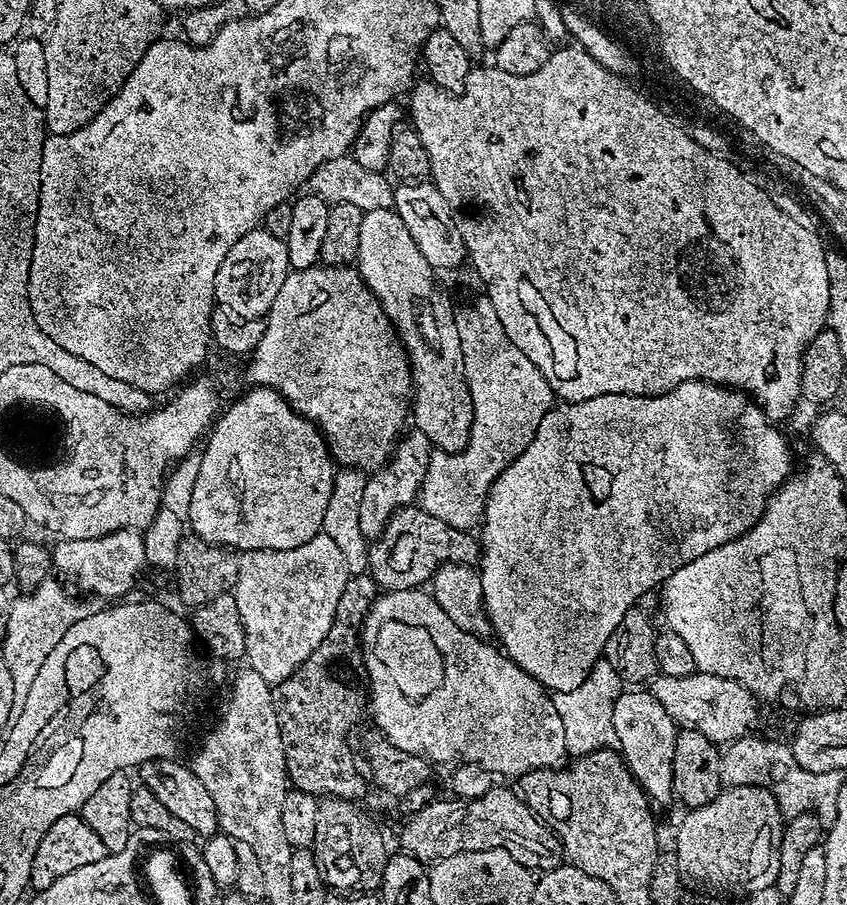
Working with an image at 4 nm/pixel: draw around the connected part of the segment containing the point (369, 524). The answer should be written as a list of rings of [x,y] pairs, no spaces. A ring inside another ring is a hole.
[[[413,427],[401,435],[386,470],[371,473],[366,479],[359,507],[359,525],[366,538],[381,536],[392,515],[401,508],[411,505],[419,497],[420,482],[424,478],[424,470],[428,467],[430,445],[426,434]]]

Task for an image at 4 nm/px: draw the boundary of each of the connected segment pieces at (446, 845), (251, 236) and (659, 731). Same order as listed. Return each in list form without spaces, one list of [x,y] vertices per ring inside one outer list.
[[[493,786],[486,794],[473,800],[459,798],[433,800],[432,803],[422,806],[420,812],[413,812],[403,821],[404,829],[400,832],[400,844],[404,848],[401,849],[415,860],[422,861],[426,866],[431,866],[438,860],[454,858],[463,852],[485,852],[501,848],[503,852],[509,852],[516,860],[523,862],[529,869],[540,874],[560,867],[565,859],[564,847],[560,844],[560,839],[528,809],[528,803],[523,796],[517,794],[513,789],[512,792],[508,788]]]
[[[262,226],[255,228],[254,231],[238,238],[238,242],[230,246],[230,254],[222,258],[222,266],[218,266],[214,282],[215,303],[238,318],[258,320],[267,317],[289,271],[288,255],[283,240],[268,234]]]
[[[648,690],[624,691],[621,691],[612,703],[611,731],[616,732],[616,740],[620,743],[618,751],[632,771],[632,777],[640,784],[640,788],[653,805],[673,803],[674,742],[678,725]]]

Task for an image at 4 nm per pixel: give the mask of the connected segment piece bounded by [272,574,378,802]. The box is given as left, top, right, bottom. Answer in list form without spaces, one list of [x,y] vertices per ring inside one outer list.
[[[349,575],[338,597],[338,610],[334,610],[334,622],[330,622],[326,638],[318,642],[314,654],[310,654],[290,678],[272,688],[288,783],[295,791],[317,798],[360,802],[370,789],[369,781],[358,767],[350,740],[348,744],[348,735],[360,715],[366,712],[366,688],[356,675],[362,672],[360,646],[364,619],[377,595],[371,575]]]

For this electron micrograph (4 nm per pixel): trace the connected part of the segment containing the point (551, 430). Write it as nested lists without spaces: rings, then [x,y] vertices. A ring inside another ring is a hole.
[[[691,380],[690,382],[682,382],[674,390],[664,392],[660,396],[631,396],[630,394],[602,394],[598,398],[590,398],[581,404],[570,404],[567,402],[557,403],[548,411],[546,418],[542,418],[542,422],[538,426],[538,430],[534,434],[534,438],[530,442],[530,446],[526,446],[526,450],[522,452],[506,468],[502,470],[502,474],[498,474],[498,478],[493,482],[492,488],[488,492],[486,498],[486,506],[484,507],[484,518],[478,528],[478,539],[480,541],[480,558],[478,561],[478,579],[482,586],[482,598],[484,599],[484,612],[491,624],[491,631],[500,639],[499,647],[508,659],[514,661],[522,670],[526,670],[526,674],[530,674],[534,679],[547,688],[549,693],[569,692],[570,690],[578,690],[578,686],[582,686],[582,682],[586,682],[586,678],[590,674],[590,670],[598,663],[604,655],[604,647],[610,638],[610,634],[614,634],[614,629],[618,627],[618,622],[622,622],[622,614],[626,614],[631,608],[637,607],[640,599],[647,594],[648,591],[659,589],[663,585],[666,578],[670,578],[670,574],[674,574],[676,570],[682,570],[684,566],[690,562],[694,562],[696,558],[702,558],[702,554],[706,554],[710,550],[714,550],[718,546],[722,546],[726,542],[736,540],[744,532],[749,532],[753,526],[764,516],[764,511],[768,505],[768,499],[781,488],[785,481],[793,475],[792,471],[792,452],[788,449],[788,440],[779,432],[777,425],[768,419],[761,408],[756,405],[755,400],[751,396],[731,388],[723,387],[719,384],[706,384],[702,380]]]

